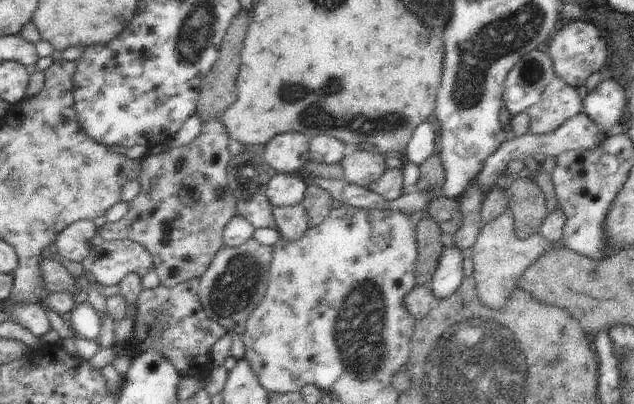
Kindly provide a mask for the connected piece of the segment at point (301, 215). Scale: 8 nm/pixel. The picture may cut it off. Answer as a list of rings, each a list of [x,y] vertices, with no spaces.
[[[301,204],[274,208],[273,217],[277,226],[277,237],[288,242],[300,240],[309,227],[309,216]]]

